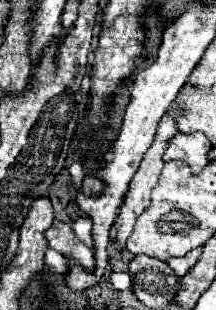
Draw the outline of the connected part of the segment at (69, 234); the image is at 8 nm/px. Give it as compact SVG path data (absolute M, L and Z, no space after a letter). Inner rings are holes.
M63 224L63 226L53 226L45 232L47 242L51 248L55 248L57 252L61 252L63 256L73 258L77 264L81 264L87 272L95 270L95 254L75 238L73 230Z

